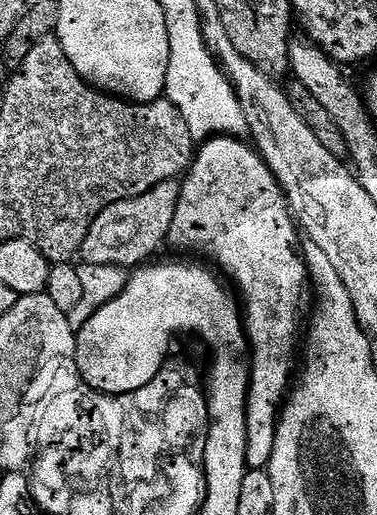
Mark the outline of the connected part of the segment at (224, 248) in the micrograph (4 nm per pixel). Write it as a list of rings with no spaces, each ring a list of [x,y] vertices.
[[[215,135],[197,146],[196,156],[181,182],[182,194],[176,207],[176,219],[170,228],[169,240],[175,241],[182,249],[195,249],[200,256],[207,257],[202,258],[207,262],[215,261],[210,263],[225,274],[240,298],[246,332],[252,342],[250,396],[246,403],[246,464],[255,469],[266,469],[274,450],[276,428],[275,414],[266,413],[266,401],[273,397],[285,398],[291,388],[290,368],[294,360],[300,357],[300,338],[304,333],[302,312],[311,308],[312,285],[308,280],[306,259],[300,241],[298,245],[300,229],[290,212],[286,193],[279,187],[274,172],[266,166],[266,160],[257,148],[250,143],[245,145],[244,142],[236,137]]]

